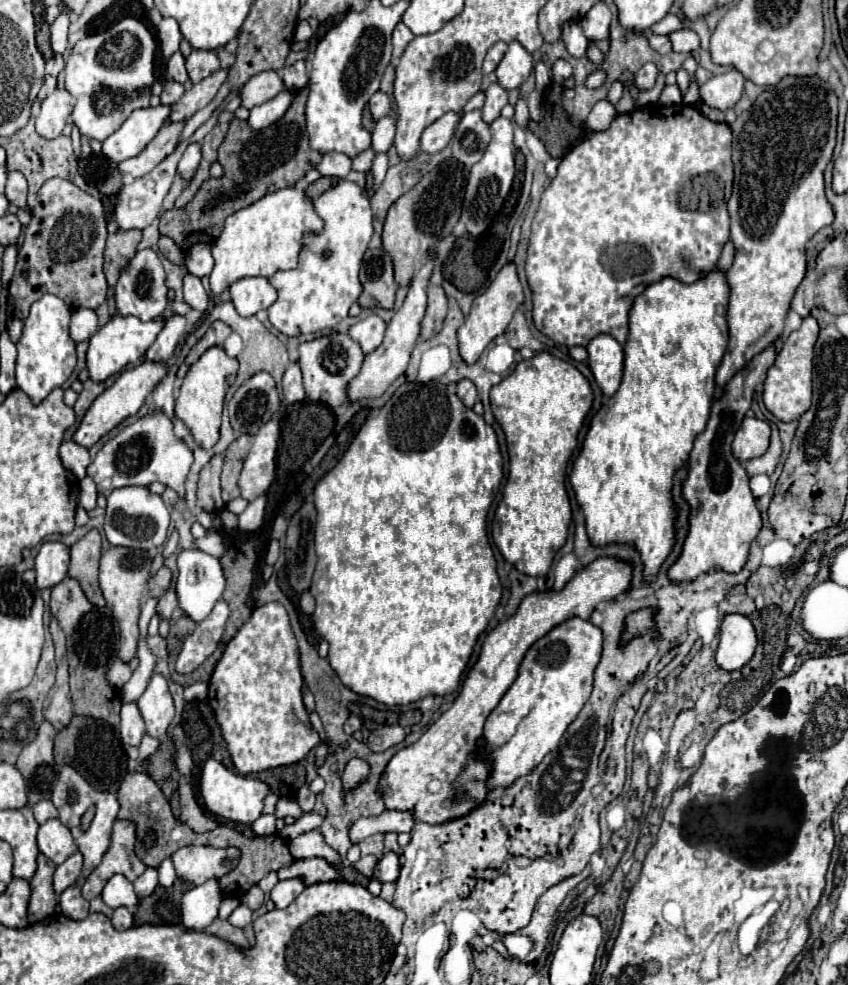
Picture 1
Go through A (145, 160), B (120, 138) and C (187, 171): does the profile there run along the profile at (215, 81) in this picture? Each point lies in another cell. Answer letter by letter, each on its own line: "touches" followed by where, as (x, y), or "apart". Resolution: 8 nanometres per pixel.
A: touches (177, 119)
B: touches (169, 113)
C: apart

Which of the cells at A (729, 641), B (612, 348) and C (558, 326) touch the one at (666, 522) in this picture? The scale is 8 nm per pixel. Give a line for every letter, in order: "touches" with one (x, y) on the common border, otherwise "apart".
A: apart
B: touches (622, 373)
C: touches (653, 283)

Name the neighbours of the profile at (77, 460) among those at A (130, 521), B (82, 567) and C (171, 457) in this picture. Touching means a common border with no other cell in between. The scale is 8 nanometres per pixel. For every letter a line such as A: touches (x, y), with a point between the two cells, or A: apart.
A: apart
B: apart
C: touches (88, 466)

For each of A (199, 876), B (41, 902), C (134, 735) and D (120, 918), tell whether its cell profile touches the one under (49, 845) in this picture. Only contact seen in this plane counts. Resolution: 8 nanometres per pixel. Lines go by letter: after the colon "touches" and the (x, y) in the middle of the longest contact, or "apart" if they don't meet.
A: apart
B: touches (48, 858)
C: apart
D: apart

